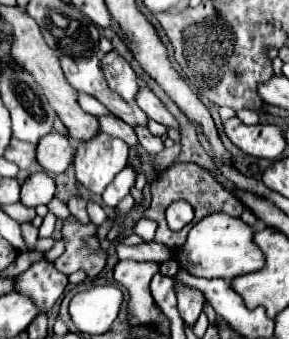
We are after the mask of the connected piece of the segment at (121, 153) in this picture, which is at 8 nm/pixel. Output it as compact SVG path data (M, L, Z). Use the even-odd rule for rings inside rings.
M98 132L90 140L80 140L74 152L74 168L78 182L100 196L106 184L126 166L128 144L124 140L114 140L104 132Z

